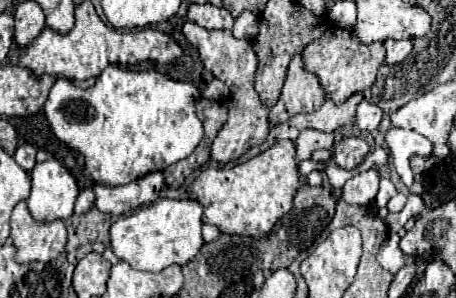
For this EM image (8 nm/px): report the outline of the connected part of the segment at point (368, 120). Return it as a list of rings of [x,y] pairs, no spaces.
[[[363,100],[357,106],[357,126],[359,126],[359,130],[371,130],[373,132],[379,126],[381,116],[383,116],[383,112],[381,112],[379,106]]]

